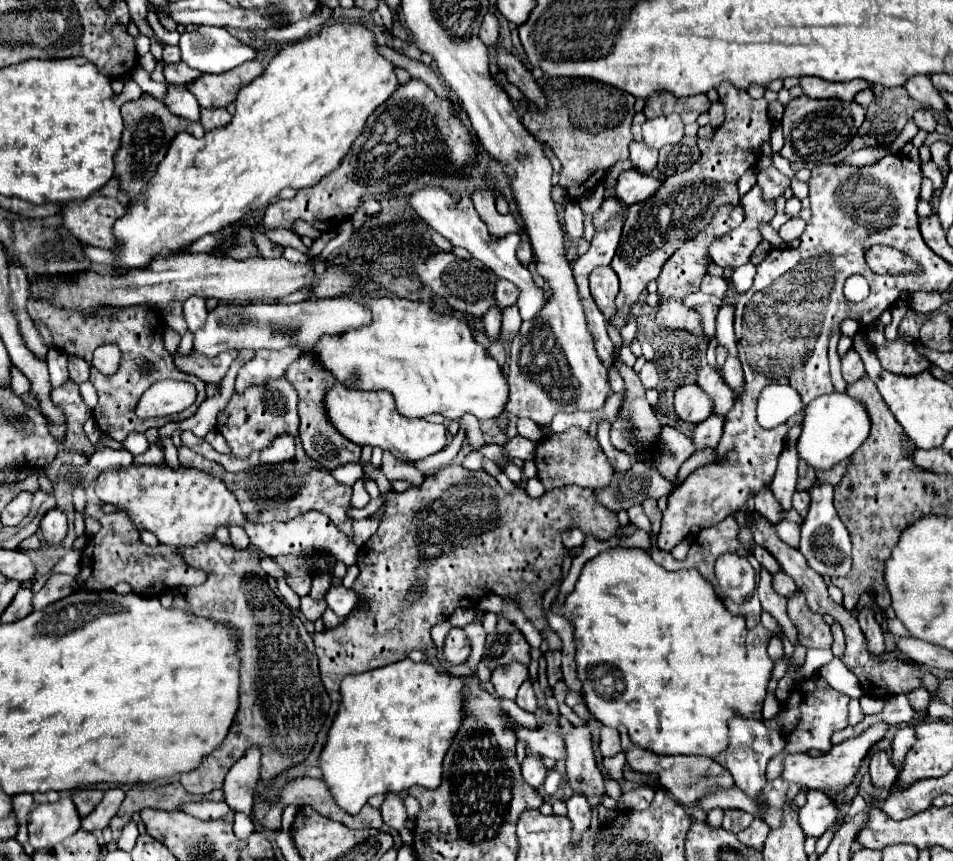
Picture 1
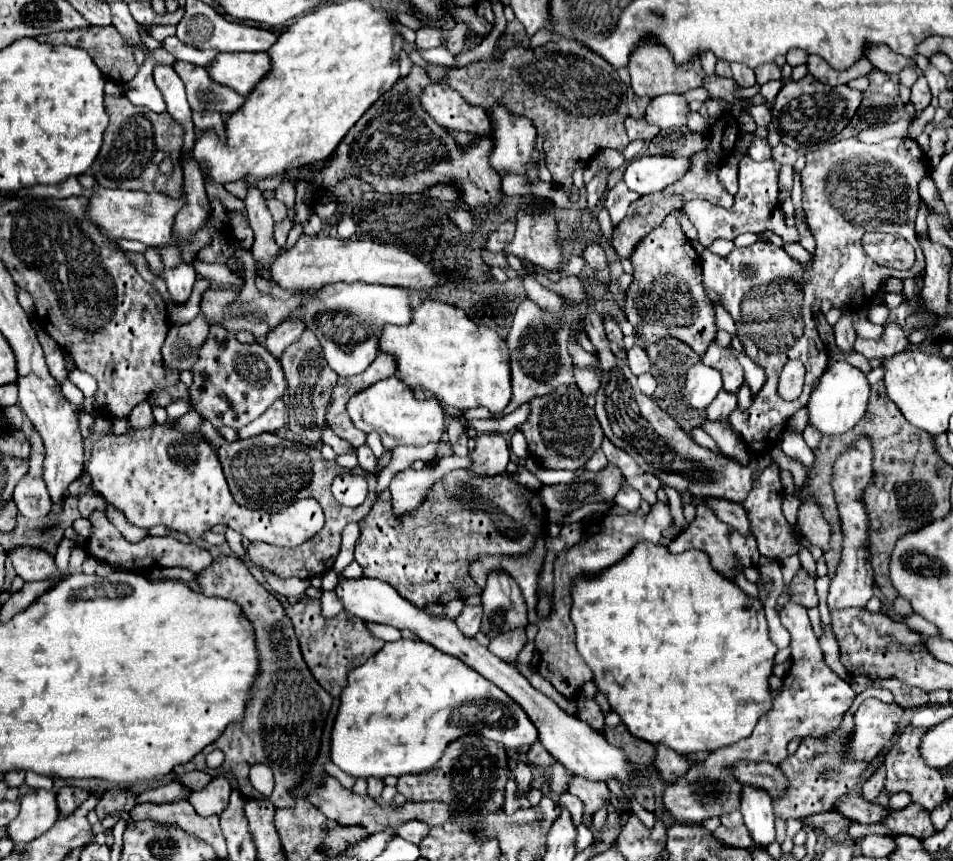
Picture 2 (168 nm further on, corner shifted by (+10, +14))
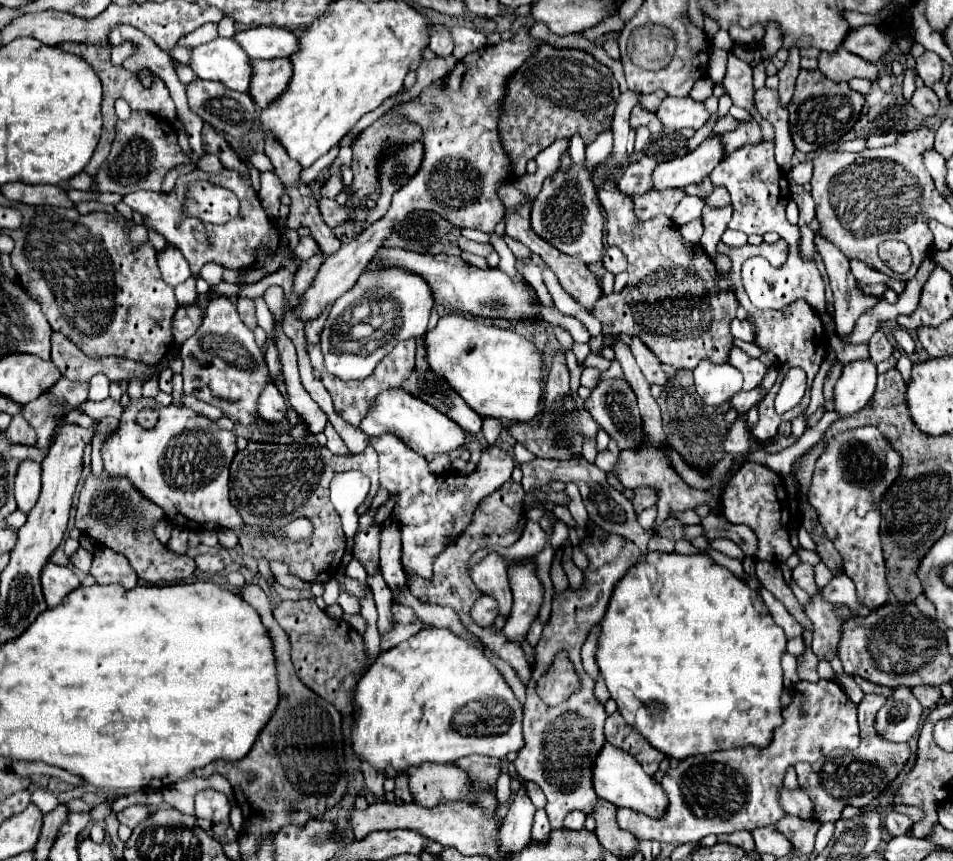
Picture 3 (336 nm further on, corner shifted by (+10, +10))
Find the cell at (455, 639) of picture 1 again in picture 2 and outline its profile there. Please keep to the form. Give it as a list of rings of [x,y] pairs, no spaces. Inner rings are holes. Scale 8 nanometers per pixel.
[[[482,604],[464,606],[462,614],[456,618],[456,624],[462,630],[462,634],[470,638],[480,630],[480,622],[482,622]]]

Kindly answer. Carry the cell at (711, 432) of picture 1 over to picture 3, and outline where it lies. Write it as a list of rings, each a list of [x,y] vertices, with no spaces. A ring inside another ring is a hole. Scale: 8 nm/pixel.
[[[754,388],[754,390],[750,390],[750,392],[740,390],[734,398],[728,400],[728,406],[734,408],[734,410],[738,410],[738,414],[744,414],[744,412],[748,412],[758,400],[760,400],[760,390],[758,390],[758,388]]]

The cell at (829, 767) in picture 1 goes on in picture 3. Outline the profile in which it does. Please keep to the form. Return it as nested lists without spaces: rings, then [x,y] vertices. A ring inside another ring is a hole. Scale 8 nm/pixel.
[[[898,686],[886,706],[878,710],[874,728],[878,736],[888,742],[908,742],[920,724],[922,712],[920,702],[912,696],[910,688]]]

